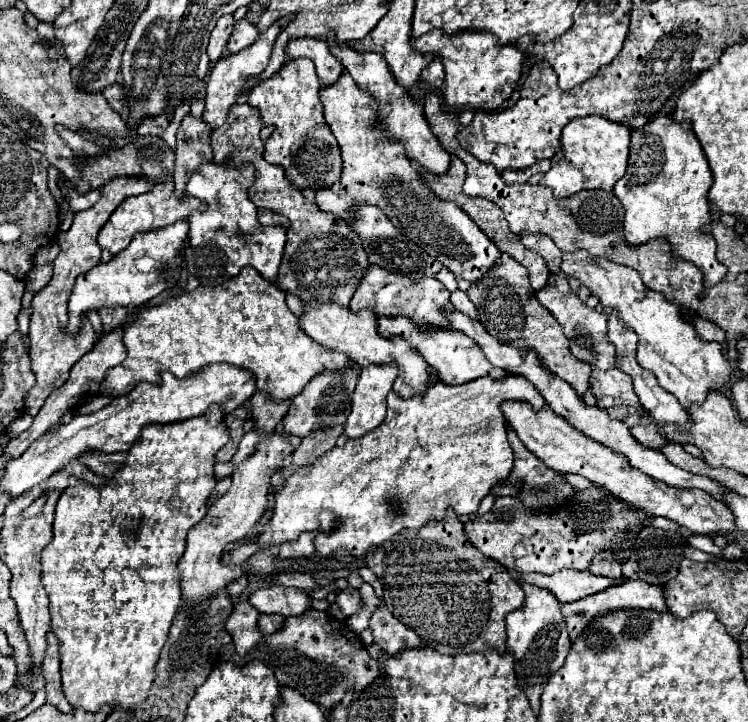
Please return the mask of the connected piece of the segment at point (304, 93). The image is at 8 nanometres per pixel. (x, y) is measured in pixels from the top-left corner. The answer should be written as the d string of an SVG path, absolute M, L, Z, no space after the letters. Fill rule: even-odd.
M308 58L288 60L280 72L268 80L262 80L256 84L256 88L252 88L252 92L248 92L248 104L260 110L266 124L274 126L274 132L266 142L264 160L270 164L280 164L286 170L288 180L298 188L306 188L306 182L316 182L316 190L330 186L340 180L342 172L340 148L324 122L318 92L320 78L316 76L314 64Z

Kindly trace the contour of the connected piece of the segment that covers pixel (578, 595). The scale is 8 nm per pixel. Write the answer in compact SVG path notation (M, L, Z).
M560 570L550 576L526 574L526 578L518 572L512 572L512 576L520 584L534 584L540 588L548 588L562 602L576 602L576 600L582 600L584 596L592 596L596 592L602 592L610 586L616 586L628 580L624 576L620 580L612 580L612 578L596 576L592 572L578 572L578 570Z

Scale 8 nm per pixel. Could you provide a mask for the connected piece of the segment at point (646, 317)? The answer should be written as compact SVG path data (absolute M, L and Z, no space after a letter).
M564 252L562 254L562 272L568 276L568 278L578 278L582 284L586 284L590 288L592 294L596 294L600 298L600 304L604 308L618 308L620 310L620 320L626 322L628 326L634 328L634 332L638 334L638 362L654 372L654 376L658 378L660 386L664 390L668 390L670 394L674 394L680 402L682 408L690 408L692 404L702 404L706 400L706 394L710 390L720 390L732 376L732 364L724 358L722 354L722 346L720 342L706 342L698 336L696 328L688 322L684 322L680 316L678 316L678 306L668 302L664 298L664 294L660 292L654 292L650 288L646 288L646 284L642 282L640 274L634 270L634 268L628 268L628 266L620 266L620 264L614 264L612 260L608 258L598 258L598 256L592 256L590 252Z

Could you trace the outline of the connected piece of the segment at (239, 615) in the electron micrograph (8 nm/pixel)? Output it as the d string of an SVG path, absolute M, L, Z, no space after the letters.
M240 600L234 604L234 610L226 620L226 630L232 636L236 652L240 656L252 650L262 638L262 632L258 630L258 624L256 624L258 616L260 612L256 608L252 608L246 600Z

